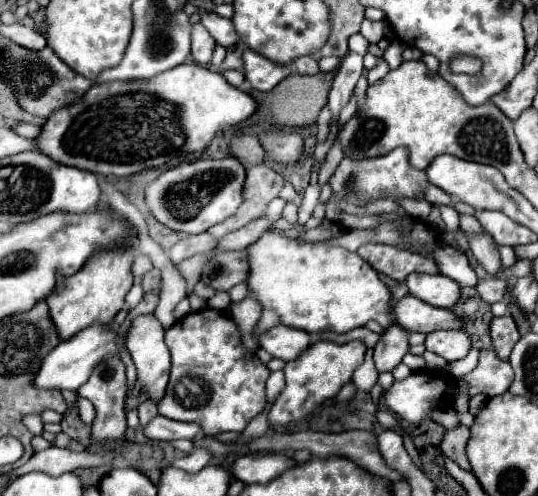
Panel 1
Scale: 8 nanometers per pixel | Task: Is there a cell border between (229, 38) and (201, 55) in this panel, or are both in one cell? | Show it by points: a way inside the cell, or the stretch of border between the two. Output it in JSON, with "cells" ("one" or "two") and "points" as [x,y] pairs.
{"cells":"two","points":[[199,23],[209,31],[216,44]]}

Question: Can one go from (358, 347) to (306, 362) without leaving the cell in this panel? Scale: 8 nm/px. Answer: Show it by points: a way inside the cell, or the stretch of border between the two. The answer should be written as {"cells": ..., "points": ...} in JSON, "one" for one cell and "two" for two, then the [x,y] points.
{"cells":"one","points":[[337,352]]}

